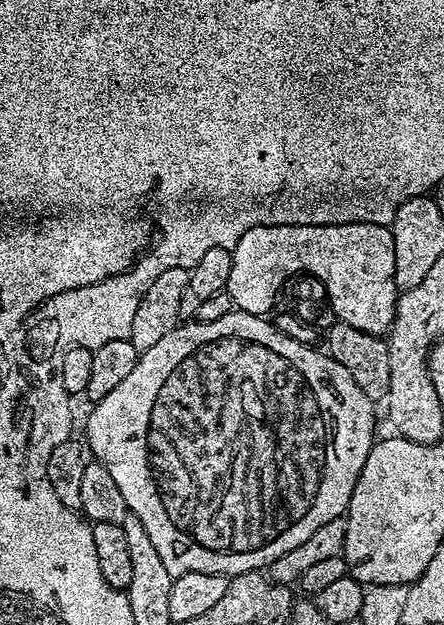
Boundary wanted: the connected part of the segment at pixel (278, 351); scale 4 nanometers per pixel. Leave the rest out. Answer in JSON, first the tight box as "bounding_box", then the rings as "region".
{"bounding_box":[84,308,376,578],"region":[[[233,308],[226,316],[222,316],[218,320],[208,320],[207,322],[183,321],[175,326],[172,332],[168,332],[168,336],[164,336],[156,344],[152,344],[152,348],[141,351],[136,368],[132,368],[132,372],[128,372],[128,376],[124,376],[124,380],[120,380],[120,385],[112,388],[112,392],[108,392],[108,396],[104,396],[99,402],[93,403],[92,409],[94,411],[86,418],[84,441],[90,447],[93,461],[104,464],[104,468],[108,468],[112,480],[116,480],[116,488],[120,488],[120,496],[124,496],[127,511],[136,515],[140,520],[140,524],[144,524],[144,532],[148,532],[148,536],[152,539],[152,545],[156,547],[156,552],[160,552],[160,560],[164,560],[164,568],[168,568],[171,578],[179,578],[180,575],[188,572],[212,572],[213,574],[233,576],[243,574],[249,570],[261,571],[263,568],[269,567],[270,562],[284,556],[284,552],[304,544],[304,540],[308,540],[308,536],[312,536],[312,532],[316,532],[316,528],[328,524],[328,520],[336,520],[345,515],[346,509],[350,506],[352,500],[352,492],[356,488],[356,480],[364,468],[364,460],[368,460],[368,452],[373,448],[376,441],[376,435],[374,435],[374,406],[375,403],[370,397],[364,392],[360,392],[360,384],[356,384],[356,380],[352,380],[352,376],[348,376],[348,368],[344,368],[344,364],[340,364],[335,358],[331,358],[329,353],[312,346],[300,344],[300,340],[292,340],[292,336],[284,336],[284,332],[280,332],[280,328],[276,328],[269,317],[260,314],[249,314],[243,310]]]}

